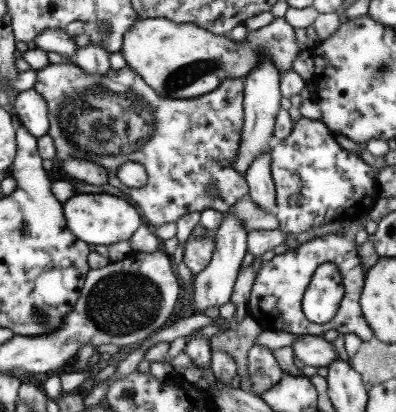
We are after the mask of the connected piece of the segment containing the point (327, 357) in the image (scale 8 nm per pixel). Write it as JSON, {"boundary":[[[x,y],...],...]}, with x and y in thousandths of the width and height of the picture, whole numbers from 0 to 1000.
{"boundary":[[[747,818],[747,828],[732,837],[737,862],[753,891],[828,891],[854,871],[848,847],[838,833],[818,828],[813,818]]]}

